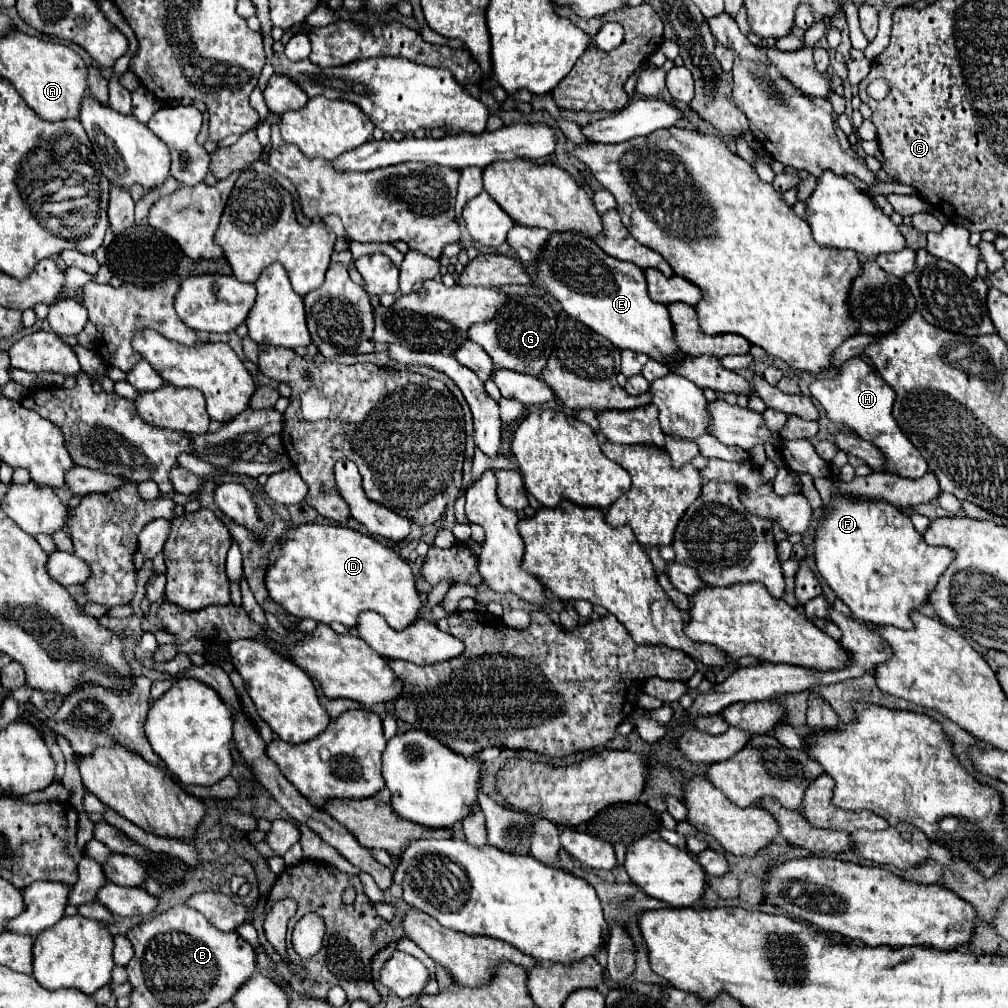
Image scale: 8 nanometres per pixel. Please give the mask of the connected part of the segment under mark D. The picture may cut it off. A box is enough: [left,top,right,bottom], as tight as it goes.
[265,523,421,631]

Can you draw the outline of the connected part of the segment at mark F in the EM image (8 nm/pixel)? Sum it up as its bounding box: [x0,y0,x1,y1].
[813,495,955,629]

